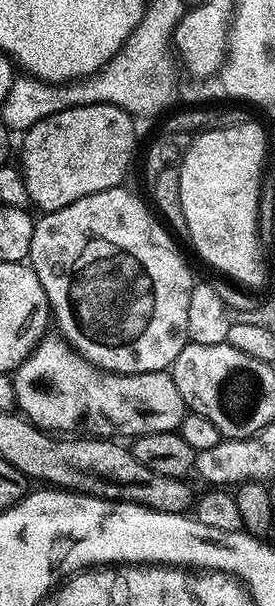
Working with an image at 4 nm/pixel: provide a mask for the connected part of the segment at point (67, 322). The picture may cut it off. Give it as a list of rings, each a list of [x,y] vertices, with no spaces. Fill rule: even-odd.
[[[120,186],[117,188],[110,188],[109,190],[101,190],[97,194],[89,194],[85,198],[77,198],[77,202],[73,202],[69,206],[65,206],[61,210],[53,210],[52,212],[44,212],[42,215],[35,220],[35,229],[33,230],[33,238],[31,239],[31,255],[29,257],[29,267],[35,271],[37,278],[41,282],[41,286],[45,290],[47,295],[47,306],[50,315],[53,317],[53,324],[55,324],[59,329],[57,329],[58,335],[62,339],[66,340],[68,344],[71,345],[74,351],[78,352],[80,356],[88,360],[90,364],[95,365],[96,368],[105,372],[117,372],[120,376],[125,374],[133,374],[134,372],[161,372],[170,369],[171,363],[177,358],[177,354],[181,354],[181,350],[189,343],[187,339],[187,323],[189,322],[189,294],[191,293],[191,287],[196,284],[196,277],[191,277],[191,268],[187,265],[187,260],[185,257],[179,253],[179,248],[175,244],[171,244],[171,239],[173,239],[172,233],[168,231],[166,227],[161,223],[160,217],[156,215],[154,211],[149,207],[148,201],[142,200],[139,196],[134,196],[133,193],[127,189],[127,186]]]

